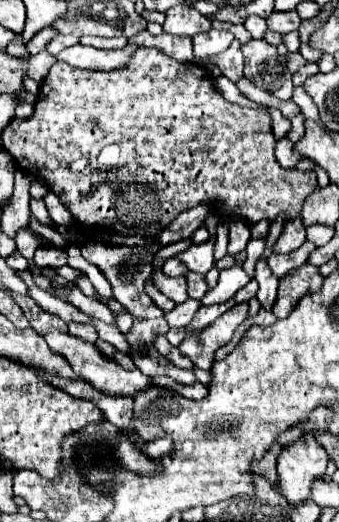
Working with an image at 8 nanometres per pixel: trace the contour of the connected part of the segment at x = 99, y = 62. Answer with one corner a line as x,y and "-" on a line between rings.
74,45
56,55
58,61
66,61
80,69
98,69
98,71
110,71
116,67
126,65
130,59
130,53
135,53
136,45
126,45
124,49
96,49
86,45

